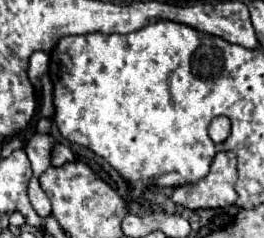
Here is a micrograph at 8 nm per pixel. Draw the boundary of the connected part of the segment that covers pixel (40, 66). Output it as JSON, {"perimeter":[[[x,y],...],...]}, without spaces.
{"perimeter":[[[37,51],[37,53],[31,55],[27,75],[29,75],[29,81],[33,83],[33,87],[35,87],[37,91],[41,89],[41,75],[47,71],[47,67],[49,67],[49,55],[47,55],[47,53]]]}

